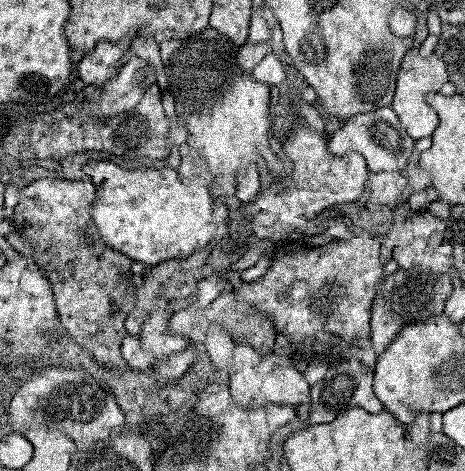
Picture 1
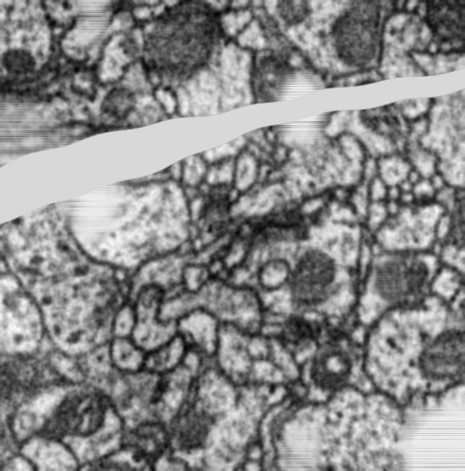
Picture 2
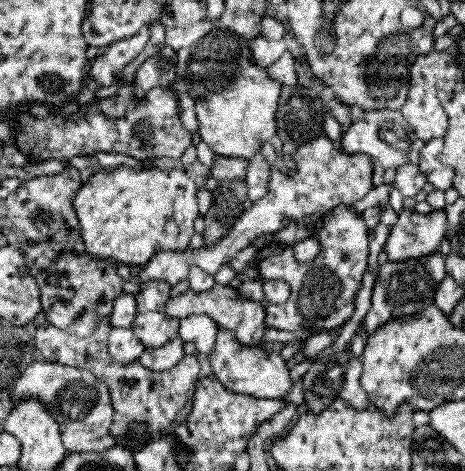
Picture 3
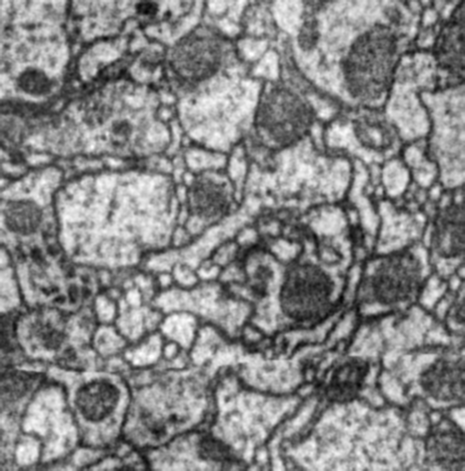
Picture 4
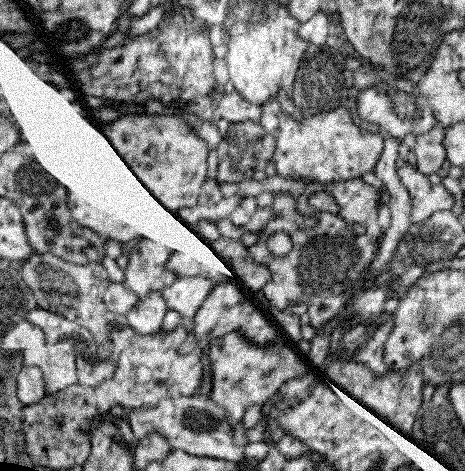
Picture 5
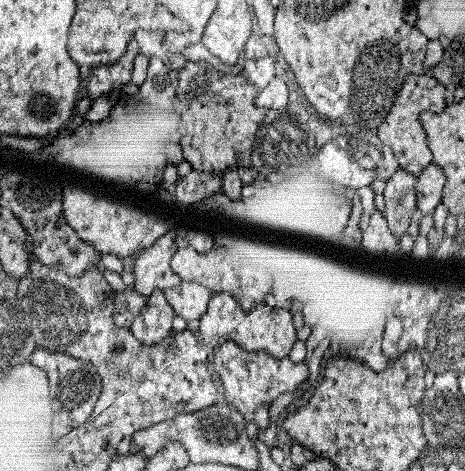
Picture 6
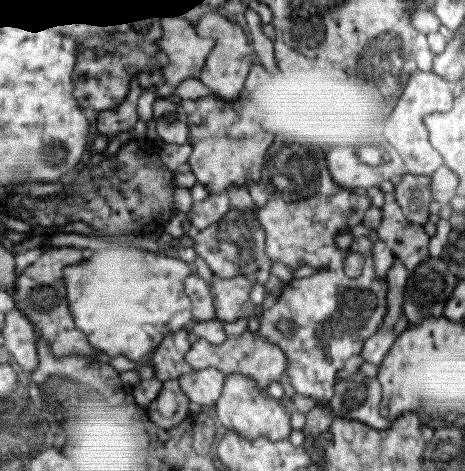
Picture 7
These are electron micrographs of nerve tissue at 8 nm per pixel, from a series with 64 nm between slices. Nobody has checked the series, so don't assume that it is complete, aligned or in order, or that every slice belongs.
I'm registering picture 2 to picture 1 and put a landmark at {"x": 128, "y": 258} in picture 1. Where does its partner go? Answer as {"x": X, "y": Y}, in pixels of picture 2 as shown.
{"x": 111, "y": 266}

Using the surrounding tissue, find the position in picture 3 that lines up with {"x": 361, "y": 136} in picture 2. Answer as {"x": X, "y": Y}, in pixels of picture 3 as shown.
{"x": 377, "y": 154}

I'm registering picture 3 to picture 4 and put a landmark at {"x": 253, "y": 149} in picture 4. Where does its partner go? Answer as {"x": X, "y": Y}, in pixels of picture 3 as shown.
{"x": 270, "y": 149}

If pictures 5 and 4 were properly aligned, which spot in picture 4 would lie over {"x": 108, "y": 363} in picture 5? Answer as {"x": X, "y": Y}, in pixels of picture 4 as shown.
{"x": 112, "y": 412}

